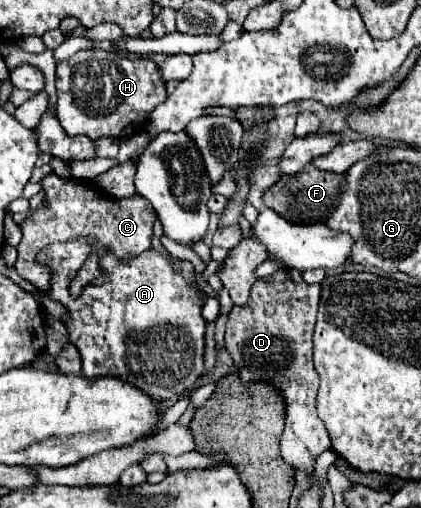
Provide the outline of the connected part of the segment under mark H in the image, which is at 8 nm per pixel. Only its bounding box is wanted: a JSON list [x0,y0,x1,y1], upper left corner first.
[56,50,166,140]

